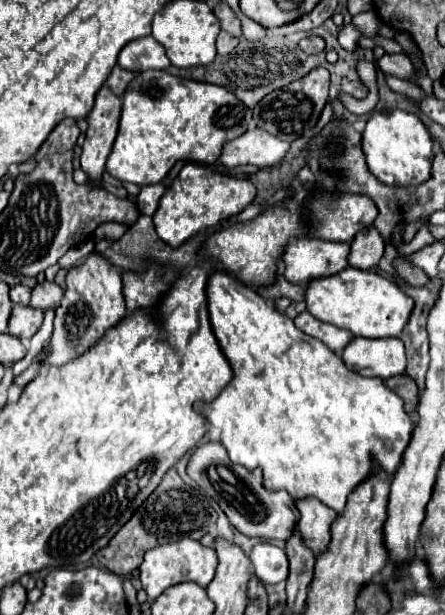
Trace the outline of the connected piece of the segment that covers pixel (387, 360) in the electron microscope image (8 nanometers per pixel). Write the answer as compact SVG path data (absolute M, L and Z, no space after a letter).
M354 337L342 352L344 364L362 374L388 378L388 374L402 374L406 368L404 344L400 338L368 339Z

